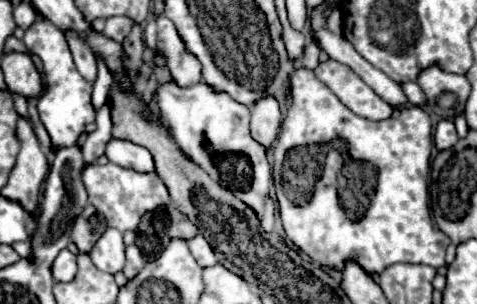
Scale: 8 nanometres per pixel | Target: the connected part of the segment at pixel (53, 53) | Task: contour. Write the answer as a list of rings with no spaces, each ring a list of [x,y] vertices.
[[[49,20],[35,22],[23,38],[23,44],[31,54],[37,54],[43,60],[43,72],[45,72],[45,90],[39,98],[37,110],[41,116],[41,122],[45,124],[51,142],[55,148],[71,146],[79,140],[79,136],[85,132],[85,126],[95,122],[97,110],[91,104],[91,92],[93,84],[89,84],[75,68],[73,56],[69,56],[69,44],[65,44],[65,34],[57,30]]]

